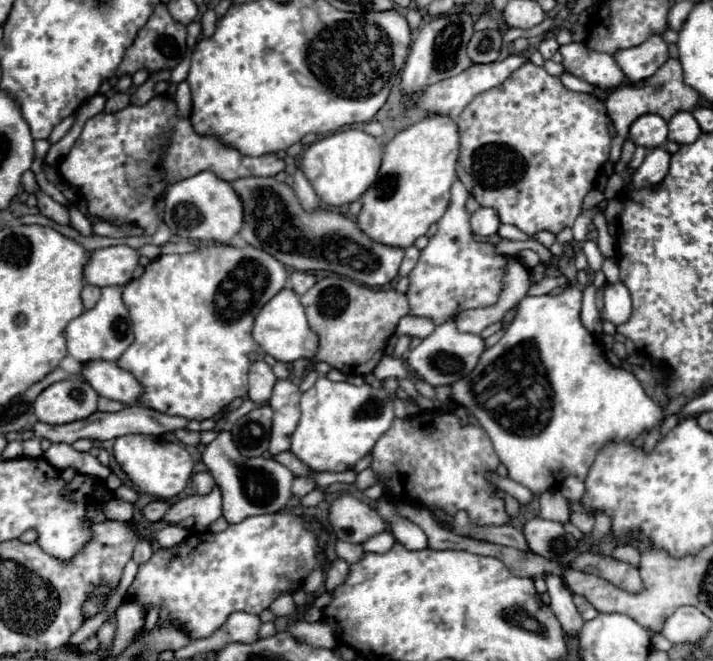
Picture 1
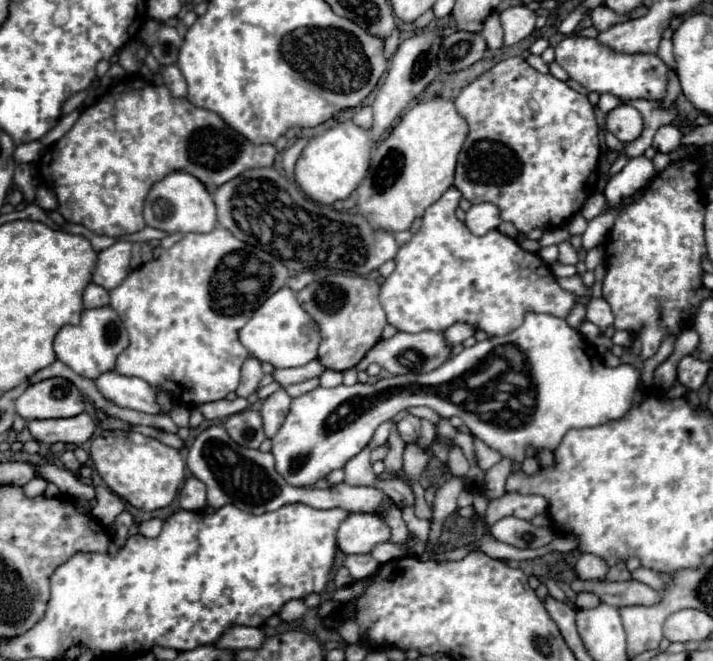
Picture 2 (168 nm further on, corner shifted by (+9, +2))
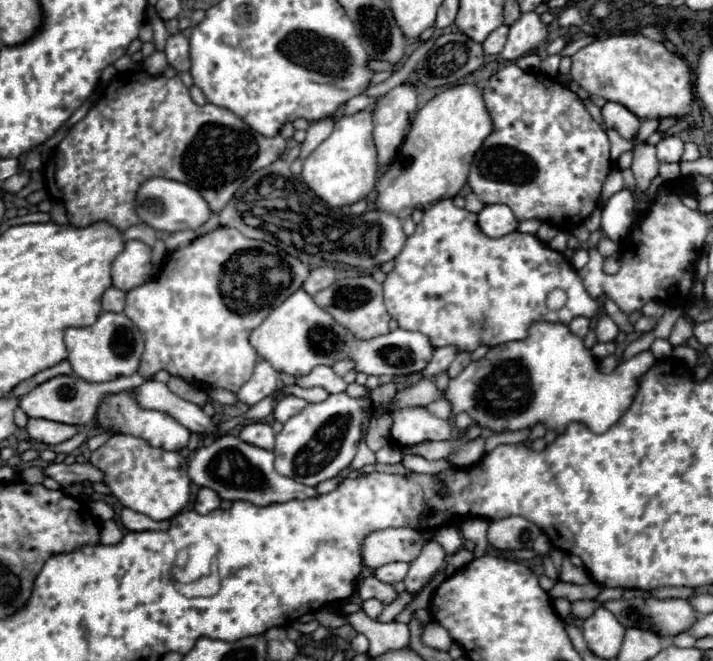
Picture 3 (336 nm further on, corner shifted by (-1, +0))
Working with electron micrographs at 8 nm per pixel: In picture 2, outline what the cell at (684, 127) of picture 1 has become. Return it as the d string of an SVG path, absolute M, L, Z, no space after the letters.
M664 125L656 131L652 147L658 153L672 153L674 149L680 147L680 139L682 139L682 129L678 125Z

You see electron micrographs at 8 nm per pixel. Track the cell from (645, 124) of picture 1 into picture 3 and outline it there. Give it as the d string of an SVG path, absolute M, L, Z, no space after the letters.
M606 103L602 107L602 115L604 115L604 125L608 129L616 129L620 133L620 137L624 137L628 141L636 139L642 121L630 109L626 109L620 103Z

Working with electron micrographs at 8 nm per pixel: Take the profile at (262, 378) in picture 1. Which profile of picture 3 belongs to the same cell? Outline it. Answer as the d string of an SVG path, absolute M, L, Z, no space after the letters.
M258 361L252 379L238 391L238 399L252 407L264 397L272 395L272 391L276 389L276 381L278 381L276 369L268 361Z

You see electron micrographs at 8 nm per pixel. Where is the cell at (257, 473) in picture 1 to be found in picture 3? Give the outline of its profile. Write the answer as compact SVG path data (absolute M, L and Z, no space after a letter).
M234 435L218 437L212 445L204 445L200 449L196 449L196 453L190 461L188 475L198 487L210 487L226 501L242 499L242 501L248 501L258 507L286 503L292 499L318 497L316 487L300 485L298 481L292 481L290 477L278 475L274 471L274 451L266 451L266 449L248 445L248 443L240 441L240 437L234 437Z

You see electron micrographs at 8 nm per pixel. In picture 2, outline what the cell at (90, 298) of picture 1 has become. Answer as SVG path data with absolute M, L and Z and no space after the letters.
M90 283L84 291L84 307L94 309L94 307L106 307L108 305L108 291L96 283Z

